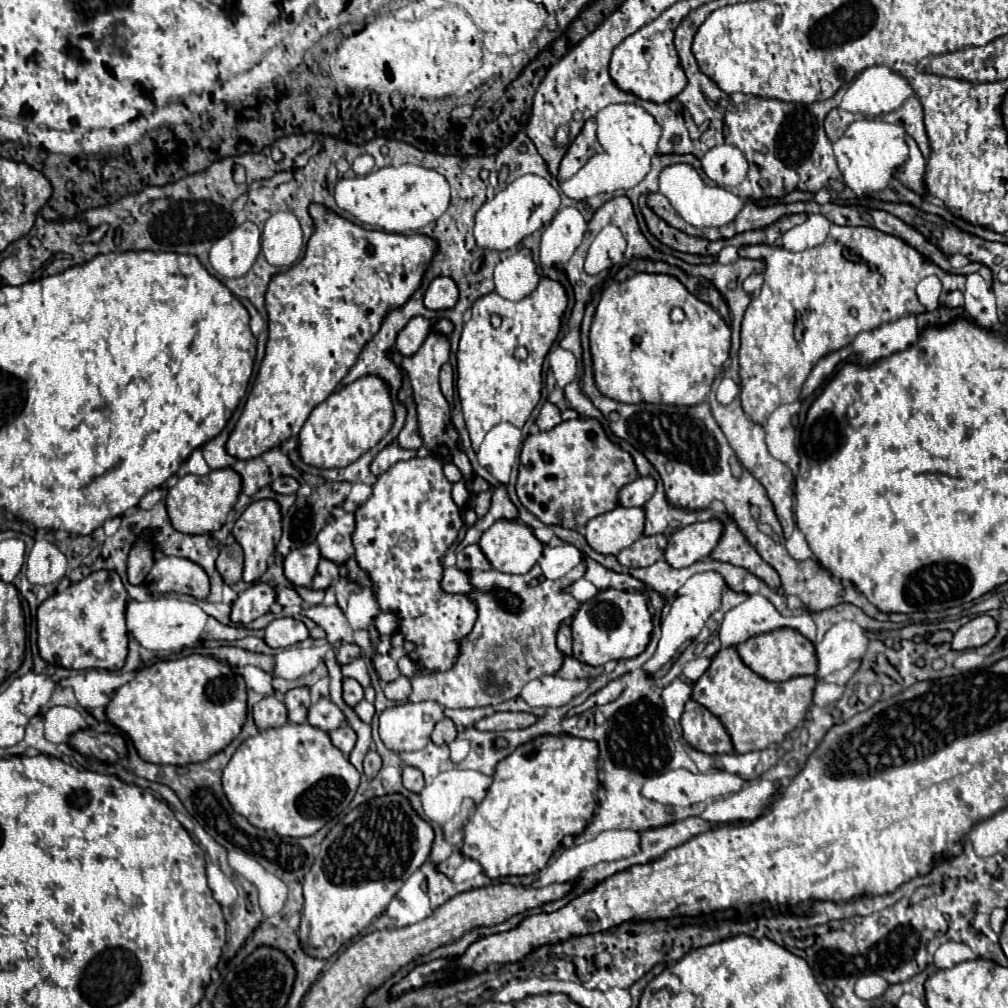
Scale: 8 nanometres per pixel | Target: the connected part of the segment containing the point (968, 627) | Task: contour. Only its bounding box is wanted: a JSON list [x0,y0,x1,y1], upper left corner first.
[952,614,998,650]

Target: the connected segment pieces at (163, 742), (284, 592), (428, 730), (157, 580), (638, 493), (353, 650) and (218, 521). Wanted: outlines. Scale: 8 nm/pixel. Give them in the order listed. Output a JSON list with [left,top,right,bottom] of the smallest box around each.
[[106,654,248,766],[278,586,302,606],[380,700,444,752],[144,556,210,598],[620,476,656,506],[336,644,360,664],[166,468,242,534]]

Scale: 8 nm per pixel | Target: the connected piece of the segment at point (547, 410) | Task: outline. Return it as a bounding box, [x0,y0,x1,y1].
[536,402,562,430]

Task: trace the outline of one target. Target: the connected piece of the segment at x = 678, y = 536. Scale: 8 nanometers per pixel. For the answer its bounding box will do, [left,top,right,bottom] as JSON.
[664,518,724,568]

